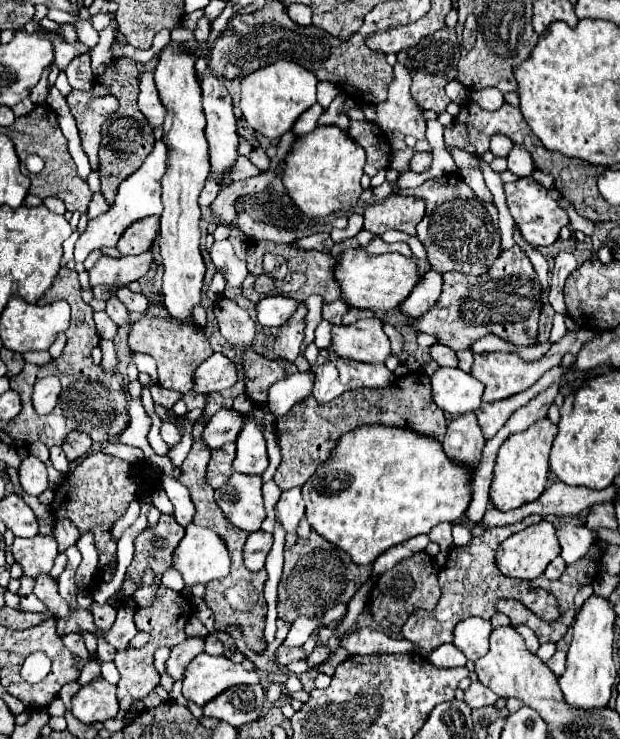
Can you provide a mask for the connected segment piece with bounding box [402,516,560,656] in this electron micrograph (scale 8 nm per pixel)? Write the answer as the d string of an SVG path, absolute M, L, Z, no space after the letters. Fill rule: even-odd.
M528 516L518 524L512 526L496 526L496 528L488 528L484 530L482 536L472 538L470 544L462 546L462 548L452 548L448 554L448 562L446 566L438 572L438 582L440 582L440 590L442 596L436 604L436 608L432 612L426 610L418 610L414 612L408 622L402 628L402 634L406 640L412 640L420 646L420 654L426 656L428 652L432 652L434 648L438 648L440 644L452 642L454 640L454 628L458 622L470 618L470 616L480 616L490 620L494 614L498 614L496 604L498 600L518 600L524 606L528 606L530 610L534 610L534 614L538 614L544 620L554 620L560 616L558 612L558 604L554 600L552 594L546 594L542 588L530 588L528 580L520 580L520 578L508 578L504 576L498 566L496 566L496 552L498 546L512 536L514 532L534 524L538 518L536 516Z

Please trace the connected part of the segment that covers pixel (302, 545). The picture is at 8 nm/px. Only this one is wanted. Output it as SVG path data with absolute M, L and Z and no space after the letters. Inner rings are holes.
M312 530L308 538L298 538L298 544L284 552L284 572L278 584L278 616L294 624L300 616L316 618L316 610L322 602L332 602L332 606L340 602L346 604L370 578L370 572L372 566L356 566L346 552Z

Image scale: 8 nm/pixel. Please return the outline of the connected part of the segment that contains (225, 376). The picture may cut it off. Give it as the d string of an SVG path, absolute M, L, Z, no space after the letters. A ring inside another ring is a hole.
M212 354L194 372L194 390L198 394L210 394L224 388L232 388L238 380L238 366L224 354Z

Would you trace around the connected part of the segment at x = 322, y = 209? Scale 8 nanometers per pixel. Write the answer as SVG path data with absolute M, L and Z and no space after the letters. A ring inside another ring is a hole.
M318 126L306 136L298 136L286 156L286 168L282 172L282 182L294 204L310 218L324 218L332 212L352 210L360 196L360 178L364 174L366 150L360 148L350 136L336 126Z

